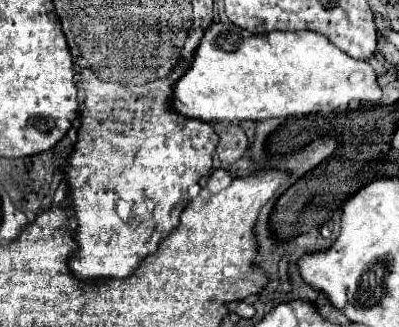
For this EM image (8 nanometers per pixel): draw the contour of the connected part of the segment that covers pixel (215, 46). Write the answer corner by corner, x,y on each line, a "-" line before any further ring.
210,23
190,69
176,81
170,105
176,113
206,123
262,121
318,111
338,111
350,101
376,103
382,91
368,61
344,55
314,31
248,33
232,23

